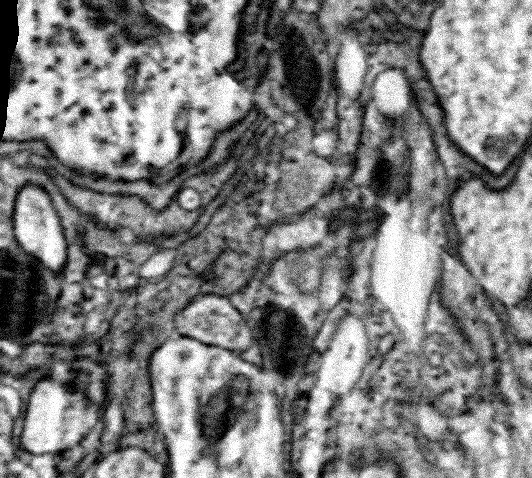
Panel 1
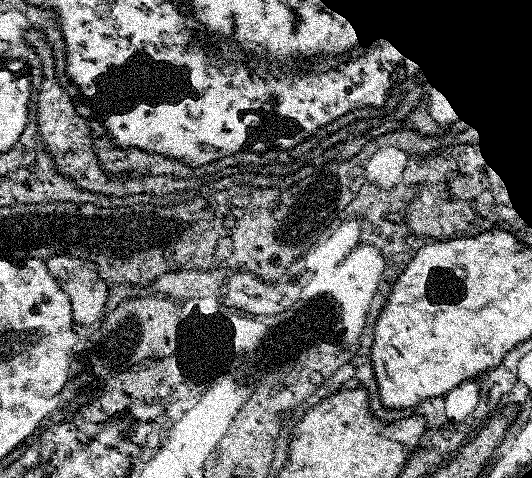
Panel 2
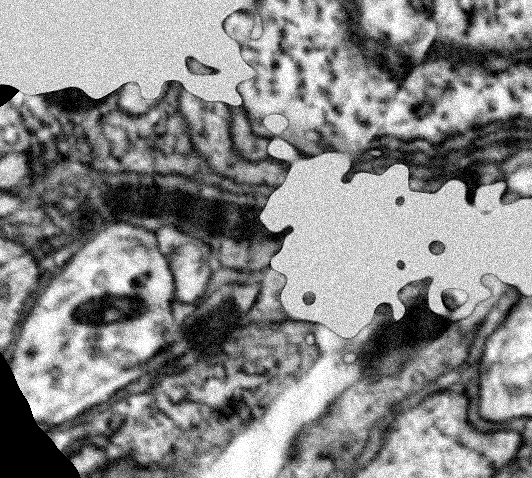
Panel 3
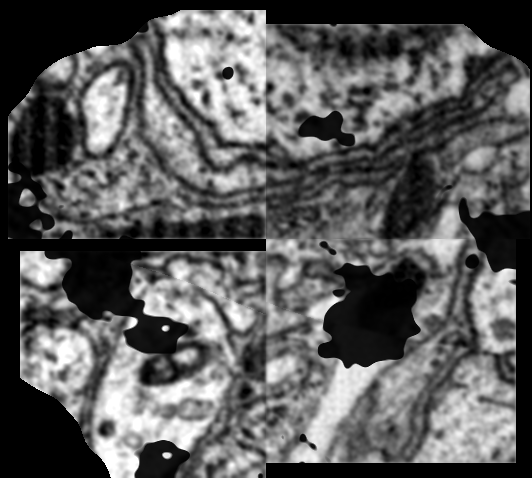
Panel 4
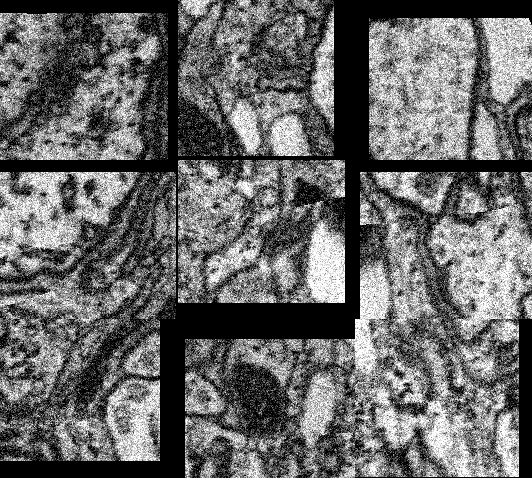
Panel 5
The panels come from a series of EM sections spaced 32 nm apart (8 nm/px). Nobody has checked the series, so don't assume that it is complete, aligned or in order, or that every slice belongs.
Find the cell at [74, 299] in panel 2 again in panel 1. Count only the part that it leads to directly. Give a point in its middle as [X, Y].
[210, 319]

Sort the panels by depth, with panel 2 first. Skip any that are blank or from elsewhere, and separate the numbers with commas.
2, 3, 4, 5, 1

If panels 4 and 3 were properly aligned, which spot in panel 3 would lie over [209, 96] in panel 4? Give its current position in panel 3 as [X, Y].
[258, 81]

